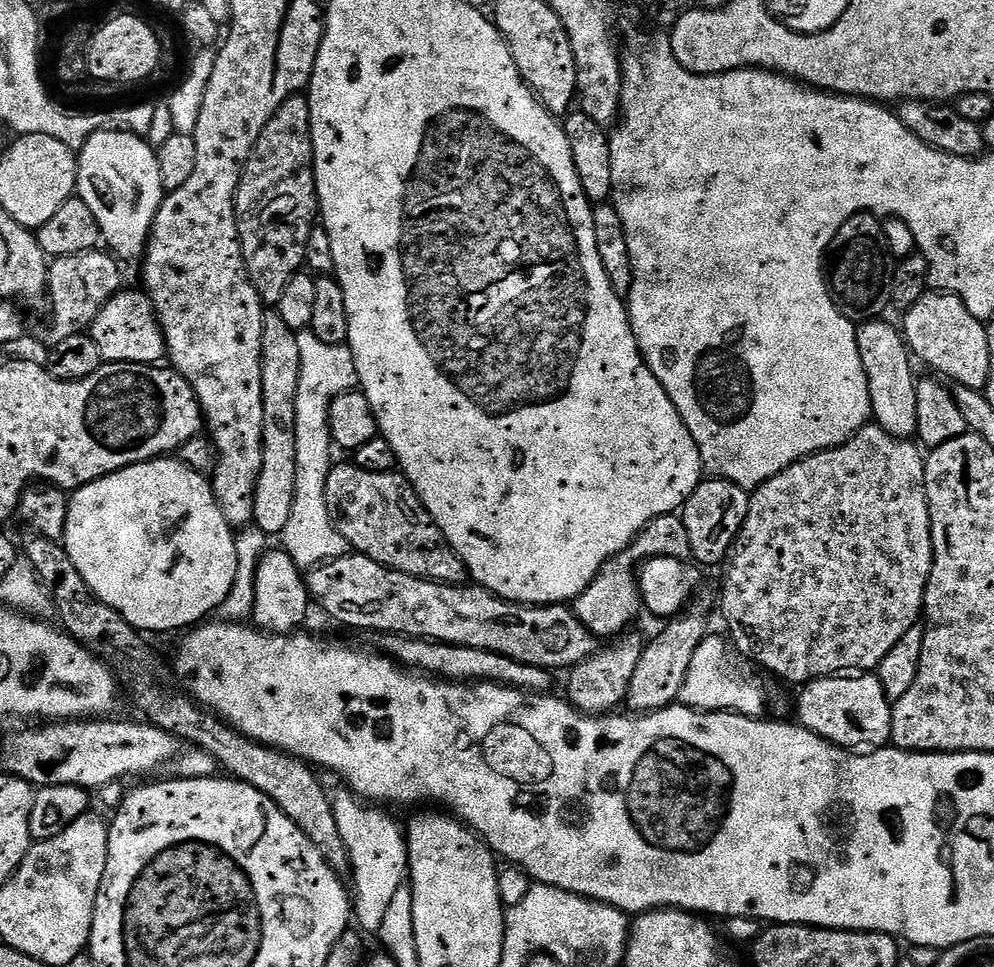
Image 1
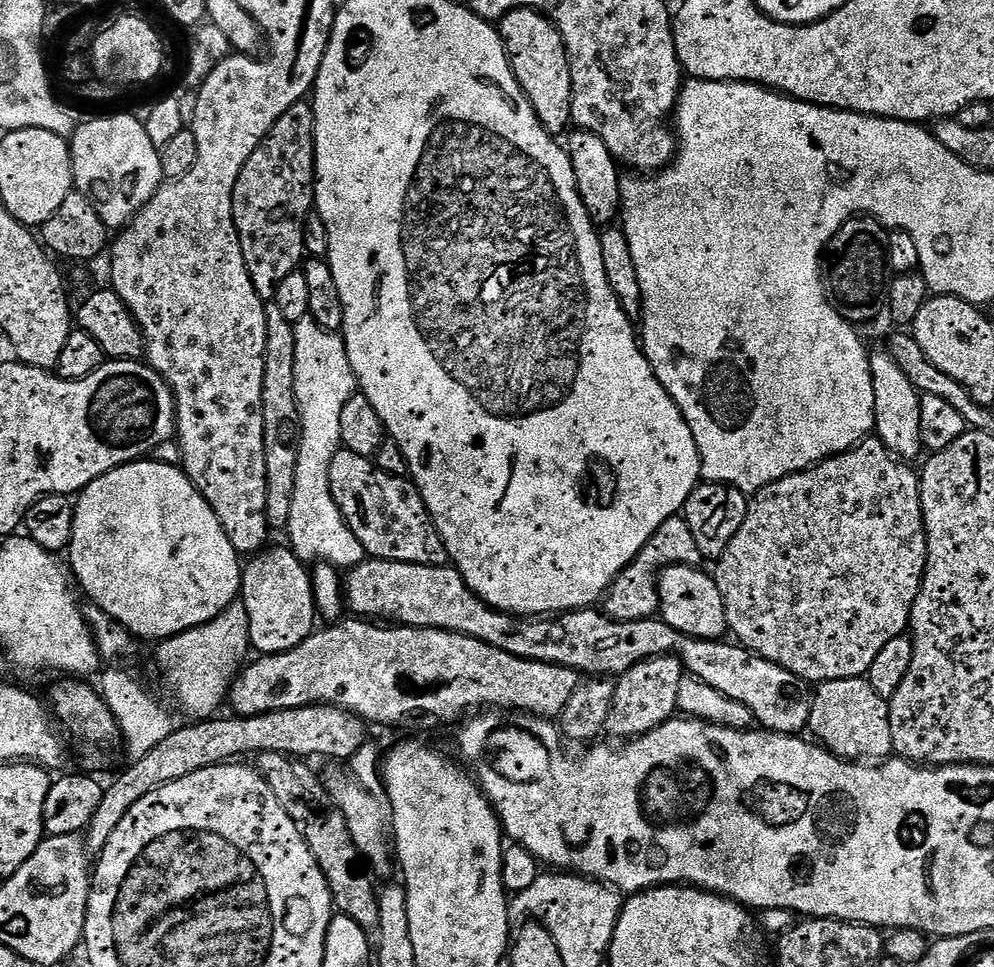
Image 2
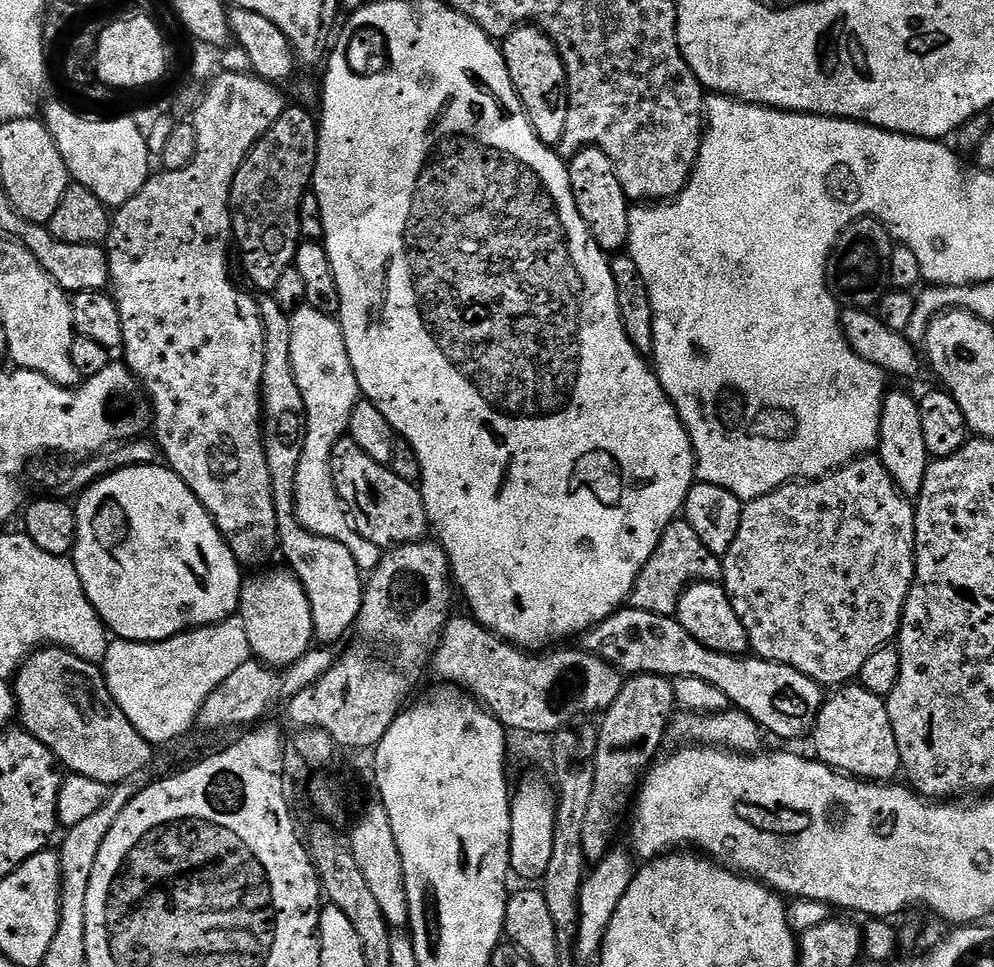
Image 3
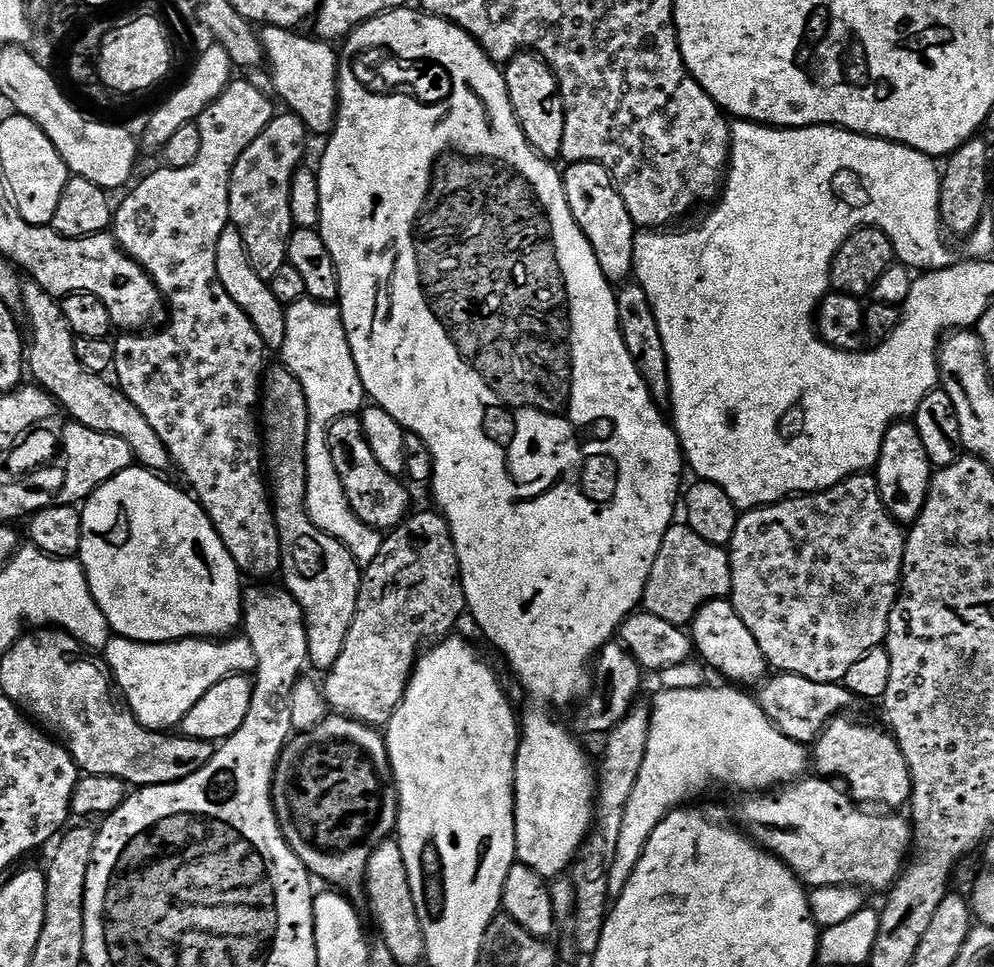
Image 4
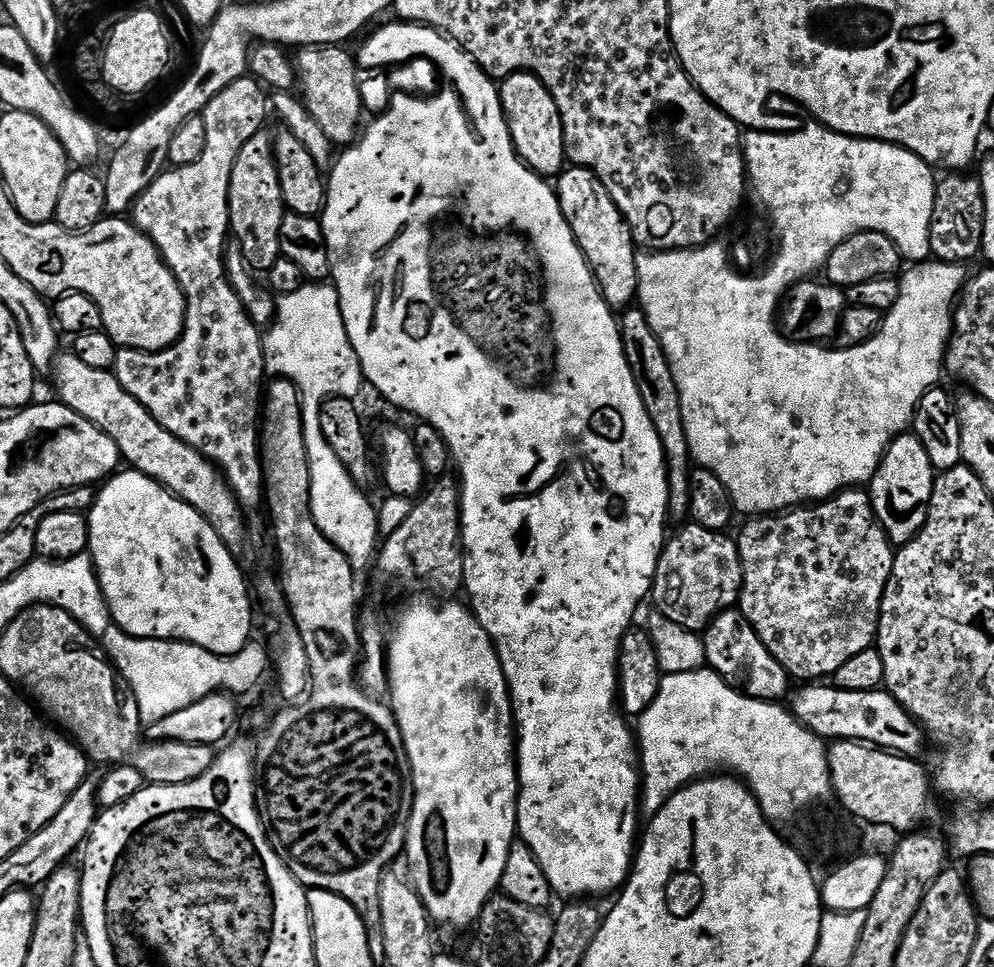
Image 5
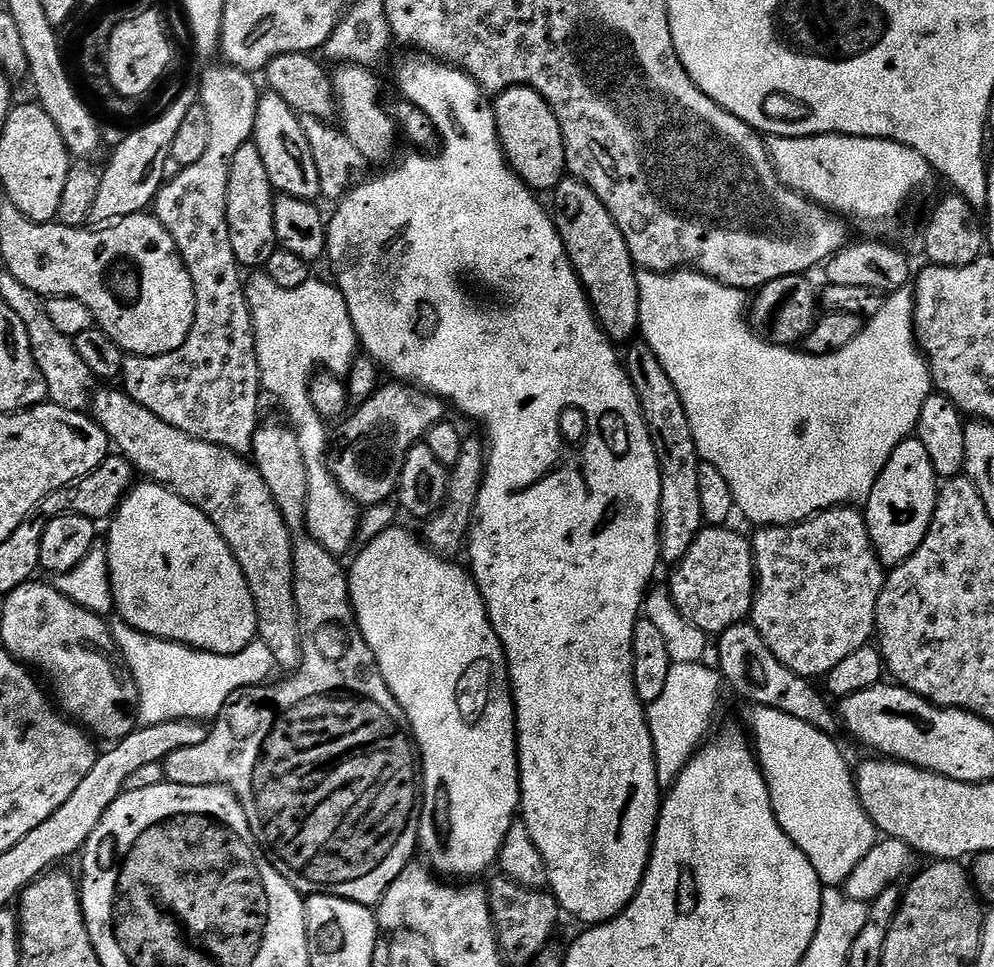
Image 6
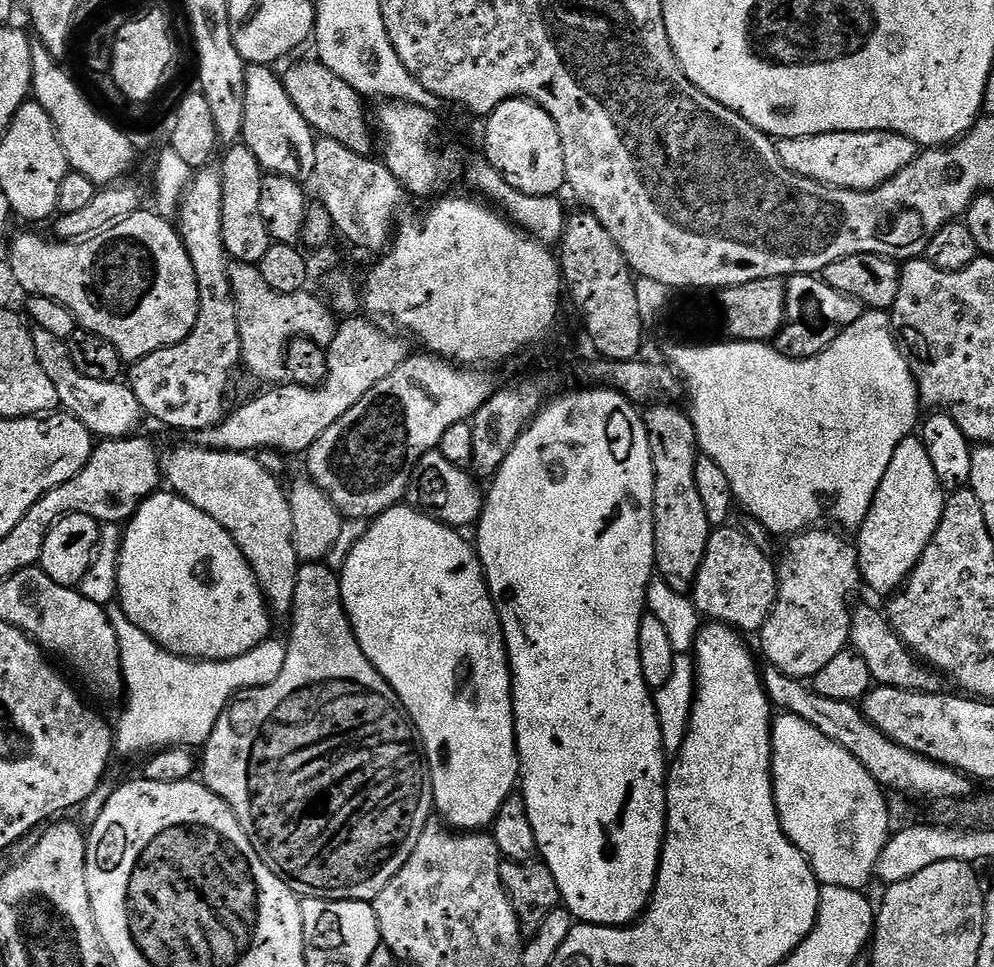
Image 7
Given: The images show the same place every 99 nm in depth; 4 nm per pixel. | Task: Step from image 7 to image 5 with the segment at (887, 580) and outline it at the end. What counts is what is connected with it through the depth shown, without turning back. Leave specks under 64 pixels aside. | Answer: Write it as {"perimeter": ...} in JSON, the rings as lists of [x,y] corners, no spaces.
{"perimeter":[[[914,434],[896,437],[880,463],[880,469],[874,474],[870,485],[872,509],[876,520],[884,527],[884,533],[893,545],[908,544],[919,534],[928,517],[930,498],[938,473],[926,454],[926,446]]]}

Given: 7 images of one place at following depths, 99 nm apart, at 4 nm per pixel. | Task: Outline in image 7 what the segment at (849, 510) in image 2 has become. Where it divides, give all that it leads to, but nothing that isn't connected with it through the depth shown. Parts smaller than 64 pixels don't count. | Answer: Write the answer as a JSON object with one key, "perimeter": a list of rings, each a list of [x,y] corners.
{"perimeter":[[[813,526],[803,532],[795,533],[787,541],[784,557],[778,560],[778,583],[776,585],[776,604],[766,618],[758,633],[760,648],[764,651],[767,663],[782,670],[792,680],[811,681],[831,662],[837,654],[849,647],[852,638],[852,613],[848,608],[848,595],[852,592],[852,580],[860,576],[860,554],[855,543],[839,536],[831,527]]]}

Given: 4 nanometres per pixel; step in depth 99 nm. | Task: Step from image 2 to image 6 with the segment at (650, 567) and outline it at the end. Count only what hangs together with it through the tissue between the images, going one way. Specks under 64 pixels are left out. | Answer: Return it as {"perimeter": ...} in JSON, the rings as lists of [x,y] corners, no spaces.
{"perimeter":[[[705,526],[694,538],[686,558],[671,569],[672,581],[666,584],[669,594],[674,598],[674,606],[682,610],[684,618],[690,618],[698,630],[709,634],[719,634],[730,626],[743,624],[751,617],[752,599],[756,597],[756,559],[752,553],[751,539],[739,536],[732,526]]]}

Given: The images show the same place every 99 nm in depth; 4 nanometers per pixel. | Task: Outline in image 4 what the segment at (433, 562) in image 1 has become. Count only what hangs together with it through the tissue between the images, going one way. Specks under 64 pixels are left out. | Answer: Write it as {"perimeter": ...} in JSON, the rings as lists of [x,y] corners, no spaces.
{"perimeter":[[[359,415],[343,416],[330,424],[328,445],[330,458],[334,458],[334,470],[338,470],[338,478],[342,478],[342,486],[354,514],[358,514],[362,523],[377,530],[400,527],[410,515],[405,481],[386,474],[386,470],[382,470],[382,466],[374,462],[374,453],[370,450],[370,442],[366,442]]]}

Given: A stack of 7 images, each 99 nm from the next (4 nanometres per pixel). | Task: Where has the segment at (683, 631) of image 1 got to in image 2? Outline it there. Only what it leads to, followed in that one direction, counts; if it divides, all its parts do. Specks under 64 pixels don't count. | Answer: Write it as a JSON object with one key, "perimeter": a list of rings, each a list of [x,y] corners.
{"perimeter":[[[655,656],[623,672],[615,681],[614,706],[610,706],[610,718],[606,718],[605,733],[616,742],[639,740],[673,719],[678,712],[678,686],[685,678],[678,656]]]}

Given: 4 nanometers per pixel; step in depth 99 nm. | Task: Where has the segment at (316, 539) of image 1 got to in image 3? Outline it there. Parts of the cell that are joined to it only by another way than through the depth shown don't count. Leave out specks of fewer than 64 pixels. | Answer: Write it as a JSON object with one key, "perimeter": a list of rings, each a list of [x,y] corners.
{"perimeter":[[[302,307],[291,313],[291,318],[290,362],[298,390],[302,390],[306,417],[306,438],[296,471],[296,516],[306,530],[342,542],[342,546],[354,554],[354,562],[358,562],[361,573],[371,574],[378,566],[382,549],[374,546],[374,542],[366,542],[366,538],[356,533],[334,486],[330,466],[334,446],[347,433],[350,413],[362,399],[358,378],[346,350],[346,338],[337,317],[321,314],[313,308]]]}

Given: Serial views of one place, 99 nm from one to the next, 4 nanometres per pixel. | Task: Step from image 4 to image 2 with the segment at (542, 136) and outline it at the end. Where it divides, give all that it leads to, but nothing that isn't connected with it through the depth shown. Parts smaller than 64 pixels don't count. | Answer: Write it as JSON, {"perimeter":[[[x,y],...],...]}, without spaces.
{"perimeter":[[[516,8],[506,14],[498,22],[498,31],[514,78],[526,94],[530,106],[534,106],[538,122],[542,122],[542,126],[550,135],[563,137],[573,127],[573,122],[570,62],[568,51],[562,42],[562,34],[558,34],[547,16],[534,11],[533,8]]]}

